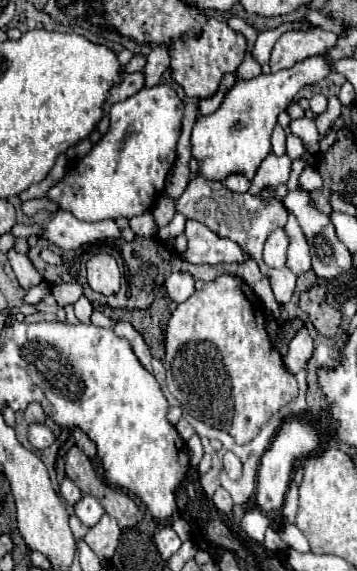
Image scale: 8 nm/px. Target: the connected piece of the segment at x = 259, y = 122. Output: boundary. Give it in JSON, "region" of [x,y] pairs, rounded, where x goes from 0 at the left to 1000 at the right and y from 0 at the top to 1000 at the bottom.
{"region":[[[868,98],[807,123],[773,130],[728,130],[706,140],[667,140],[627,168],[616,189],[583,203],[555,203],[538,224],[538,277],[555,284],[555,305],[577,315],[627,319],[650,305],[678,305],[695,315],[717,308],[728,284],[762,270],[756,238],[779,217],[779,200],[807,189],[829,161],[857,147],[880,147],[924,130],[924,112],[908,98]]]}

